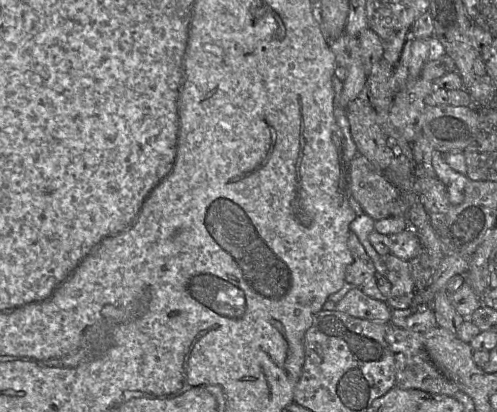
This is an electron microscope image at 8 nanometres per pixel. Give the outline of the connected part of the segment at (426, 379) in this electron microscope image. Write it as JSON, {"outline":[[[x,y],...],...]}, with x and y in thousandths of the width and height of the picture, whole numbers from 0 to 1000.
{"outline":[[[781,786],[777,828],[795,871],[795,937],[805,944],[843,944],[855,951],[913,961],[924,942],[871,883],[855,842],[851,808]]]}

